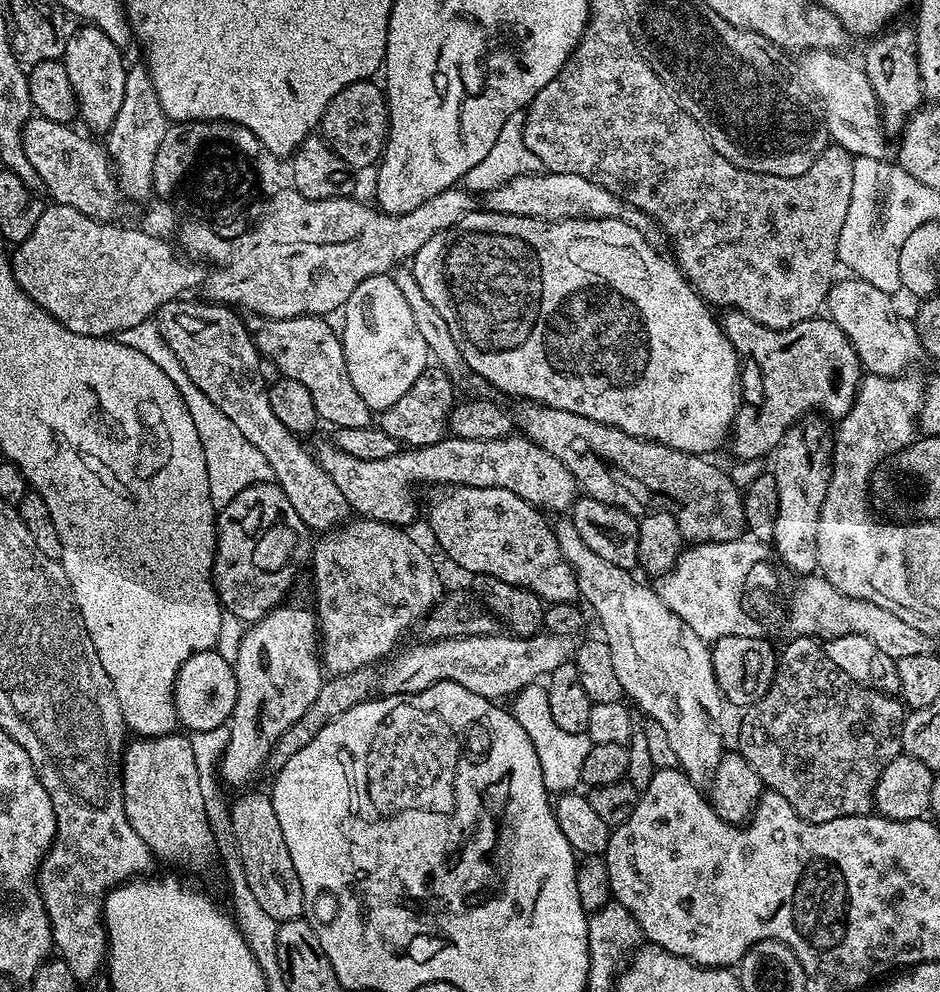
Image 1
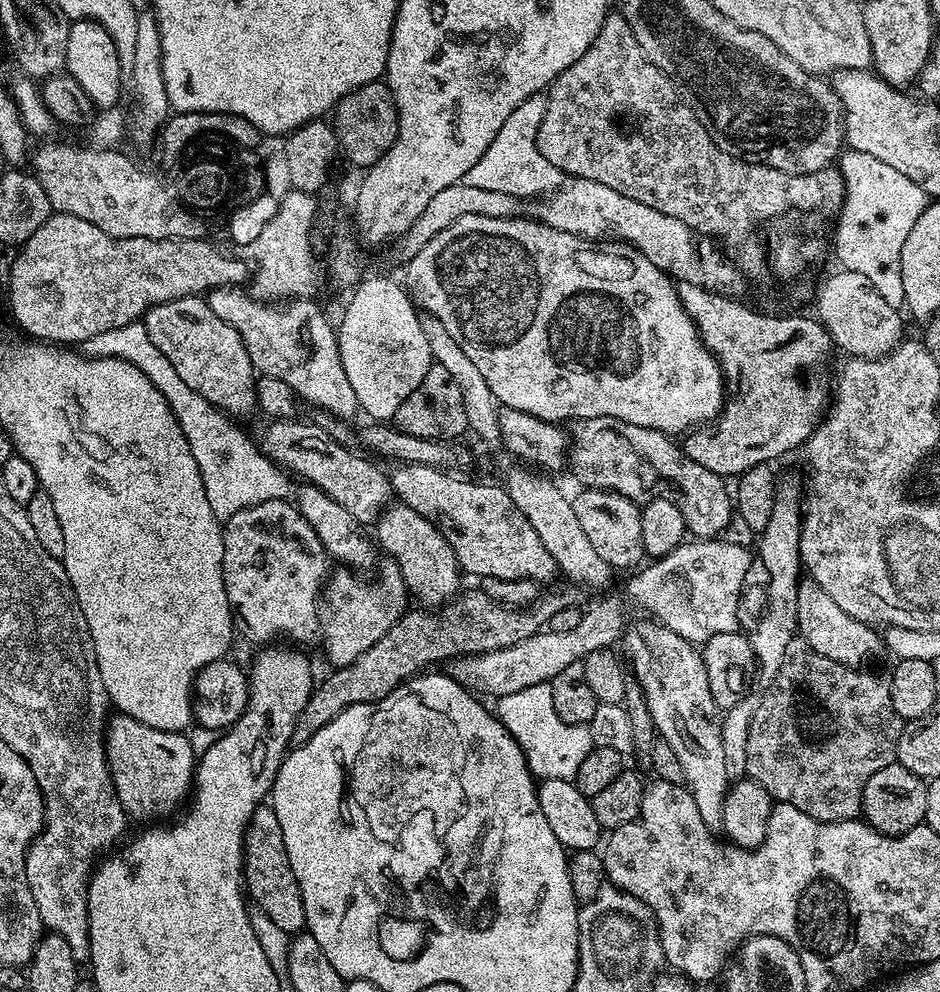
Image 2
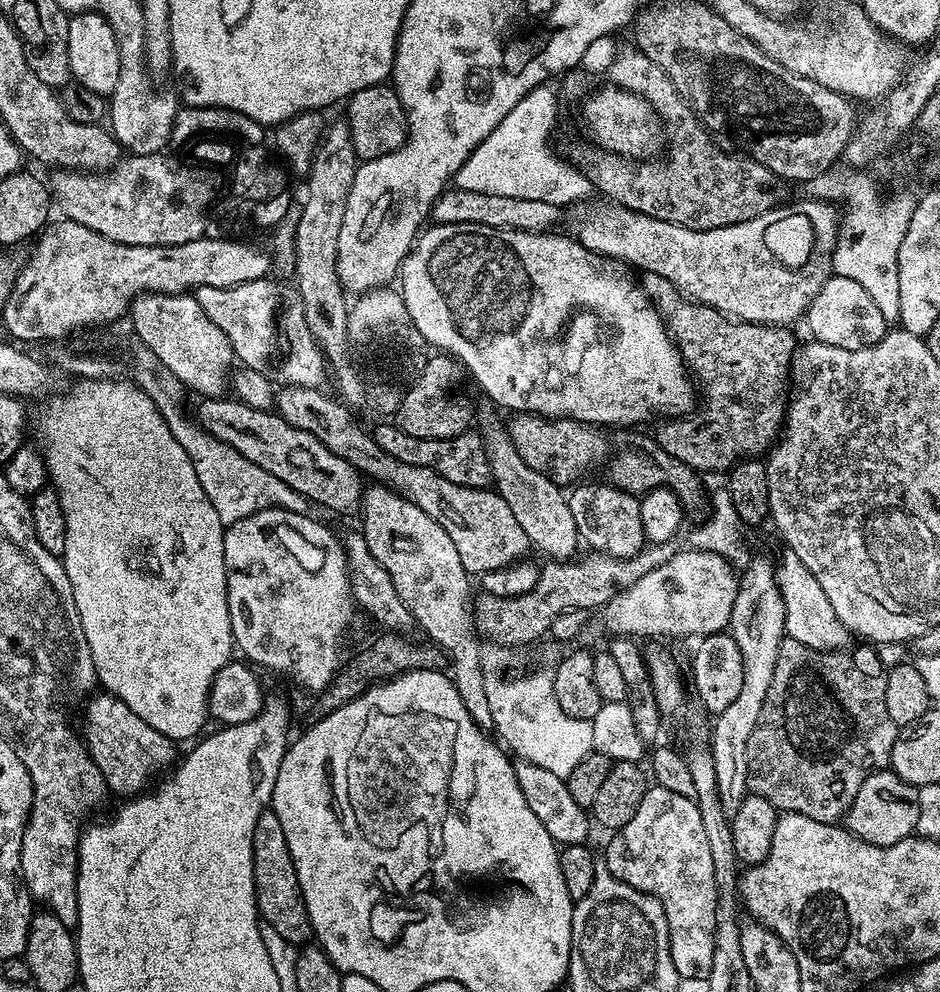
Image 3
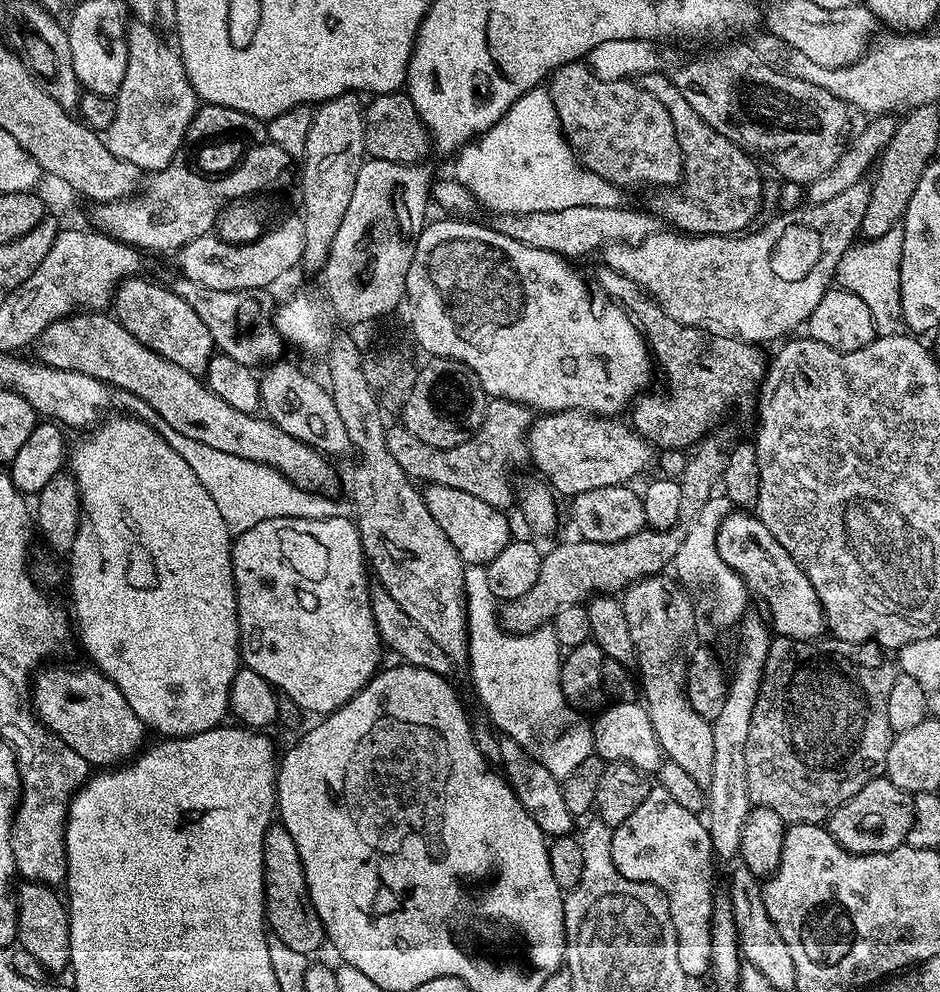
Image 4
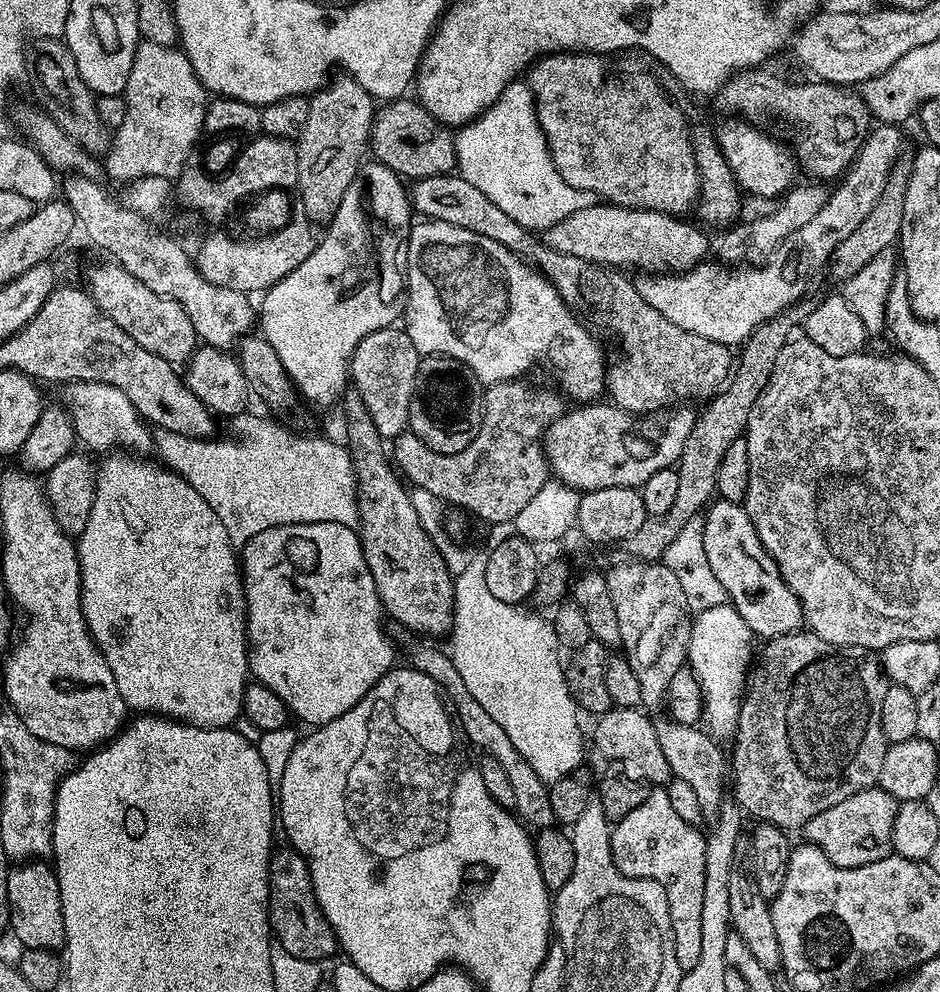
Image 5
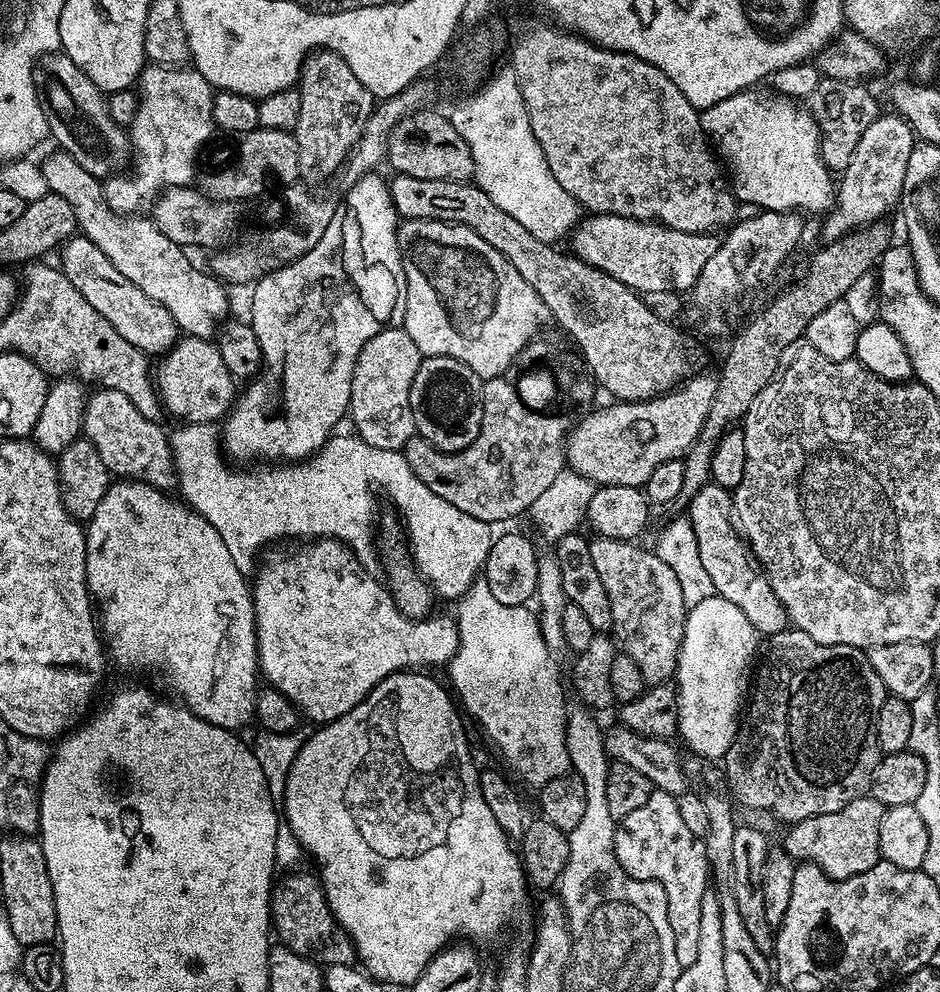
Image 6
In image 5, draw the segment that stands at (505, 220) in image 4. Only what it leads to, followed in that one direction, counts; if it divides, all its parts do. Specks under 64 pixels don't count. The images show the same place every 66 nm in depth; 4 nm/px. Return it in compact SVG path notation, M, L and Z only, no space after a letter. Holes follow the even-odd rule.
M593 202L588 208L578 210L570 214L570 218L547 228L542 241L547 248L558 250L558 254L586 258L586 262L617 270L641 268L644 274L664 274L695 268L707 257L704 255L708 252L708 236L703 232L705 229L700 228L667 212Z

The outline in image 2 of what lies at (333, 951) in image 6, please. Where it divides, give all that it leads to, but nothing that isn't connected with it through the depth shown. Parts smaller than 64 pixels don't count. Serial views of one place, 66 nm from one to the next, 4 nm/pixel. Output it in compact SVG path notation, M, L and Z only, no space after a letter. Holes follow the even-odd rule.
M270 806L254 810L252 822L244 833L244 878L246 892L251 903L267 918L289 934L299 934L306 928L306 910L302 902L302 890L290 870L290 854L286 854L286 842L282 838L282 826L278 814Z

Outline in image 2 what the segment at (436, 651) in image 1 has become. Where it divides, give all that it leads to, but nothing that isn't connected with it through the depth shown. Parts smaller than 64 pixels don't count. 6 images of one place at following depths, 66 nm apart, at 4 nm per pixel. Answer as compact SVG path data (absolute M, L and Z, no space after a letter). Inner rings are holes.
M608 598L593 604L583 611L583 618L574 630L554 631L545 629L514 647L504 647L501 651L488 651L485 653L465 653L455 657L450 663L448 674L468 691L482 695L488 694L491 698L499 698L506 694L517 693L518 690L529 689L532 685L549 683L559 671L564 670L571 663L583 660L594 650L613 647L623 637L628 618L624 616L624 604L618 598Z

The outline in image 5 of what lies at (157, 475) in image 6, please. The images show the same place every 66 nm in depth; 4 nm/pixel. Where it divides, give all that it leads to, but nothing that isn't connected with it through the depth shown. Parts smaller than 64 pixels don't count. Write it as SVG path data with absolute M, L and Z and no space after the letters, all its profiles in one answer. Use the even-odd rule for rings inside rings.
M77 380L63 385L62 392L64 392L62 404L63 407L67 408L68 414L72 418L72 425L76 431L76 439L81 445L85 444L89 448L89 450L87 449L89 453L100 452L99 454L108 454L113 450L127 450L132 454L148 454L151 448L153 451L153 429L145 421L141 420L139 414L134 410L130 398L126 398L126 394L122 394L122 390L117 390L115 386L106 386L106 382Z

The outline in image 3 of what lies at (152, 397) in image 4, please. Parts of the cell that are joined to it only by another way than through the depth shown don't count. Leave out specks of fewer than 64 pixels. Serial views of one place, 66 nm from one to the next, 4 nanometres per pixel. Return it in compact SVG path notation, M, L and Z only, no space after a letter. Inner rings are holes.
M204 398L199 403L194 416L205 432L238 450L244 458L254 462L254 466L262 466L262 470L286 482L290 490L302 494L305 500L313 505L321 504L332 512L352 512L361 507L366 487L362 473L346 462L346 458L338 458L338 454L318 442L314 434L306 434L306 430L298 430L279 415L251 408L235 398Z

